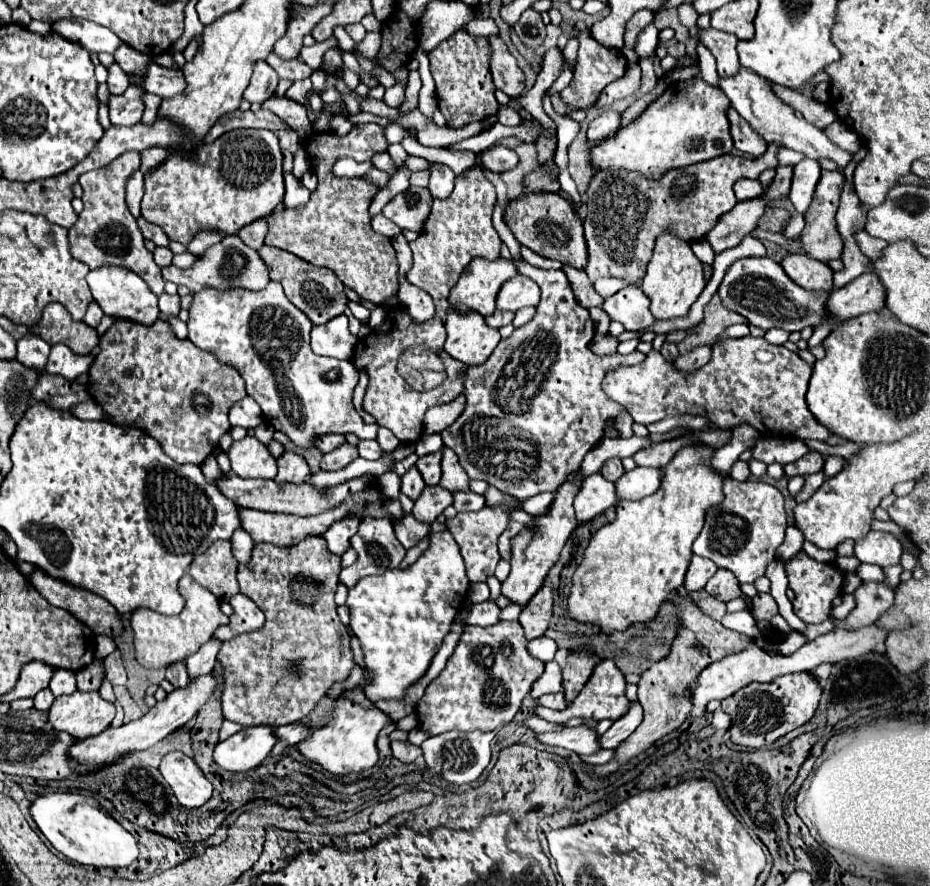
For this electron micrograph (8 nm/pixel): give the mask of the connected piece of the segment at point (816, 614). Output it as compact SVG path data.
M803 550L785 562L785 572L789 578L789 588L795 592L793 612L807 624L819 624L831 616L831 604L837 596L843 594L845 572L831 562L817 562L807 556Z

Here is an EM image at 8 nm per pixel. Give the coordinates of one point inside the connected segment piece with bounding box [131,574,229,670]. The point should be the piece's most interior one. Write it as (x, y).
(159, 640)

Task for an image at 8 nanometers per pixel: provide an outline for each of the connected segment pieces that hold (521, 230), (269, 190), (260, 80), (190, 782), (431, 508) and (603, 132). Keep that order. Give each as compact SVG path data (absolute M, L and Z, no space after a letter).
M553 192L523 194L509 204L505 212L505 222L515 234L515 238L523 246L531 248L533 252L545 258L559 260L577 270L583 270L587 266L589 252L587 252L587 242L583 234L583 218L575 210L575 206L561 194L553 194Z
M237 130L225 132L213 144L201 144L197 158L183 158L175 150L159 168L147 172L141 216L161 226L169 240L181 244L189 244L197 232L209 228L237 234L243 226L269 216L283 202L285 184L281 182L281 174L283 154L277 134L261 130L259 140L255 140Z
M257 62L257 66L253 66L253 74L251 74L249 86L243 92L243 98L249 102L261 104L275 92L277 82L279 82L277 72L267 62Z
M167 752L161 758L159 772L173 788L173 794L181 806L199 808L211 798L213 786L197 768L191 756L183 752Z
M427 486L421 496L415 500L415 506L413 506L413 516L419 520L419 522L425 522L425 524L431 524L435 522L435 518L453 502L453 496L449 490L441 488L441 486Z
M605 110L601 116L597 116L587 130L587 138L591 142L599 142L607 138L609 134L615 134L615 130L621 126L621 112L615 110Z

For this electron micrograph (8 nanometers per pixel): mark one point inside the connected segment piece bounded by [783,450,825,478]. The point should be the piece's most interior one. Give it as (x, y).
(812, 462)

